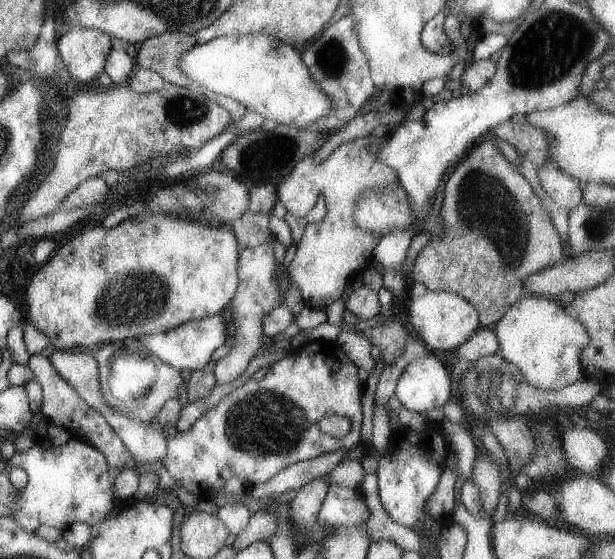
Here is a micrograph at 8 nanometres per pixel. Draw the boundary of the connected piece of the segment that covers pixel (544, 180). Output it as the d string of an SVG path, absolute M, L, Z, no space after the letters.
M547 160L538 169L539 182L545 194L561 208L570 211L582 202L582 185L560 173Z

